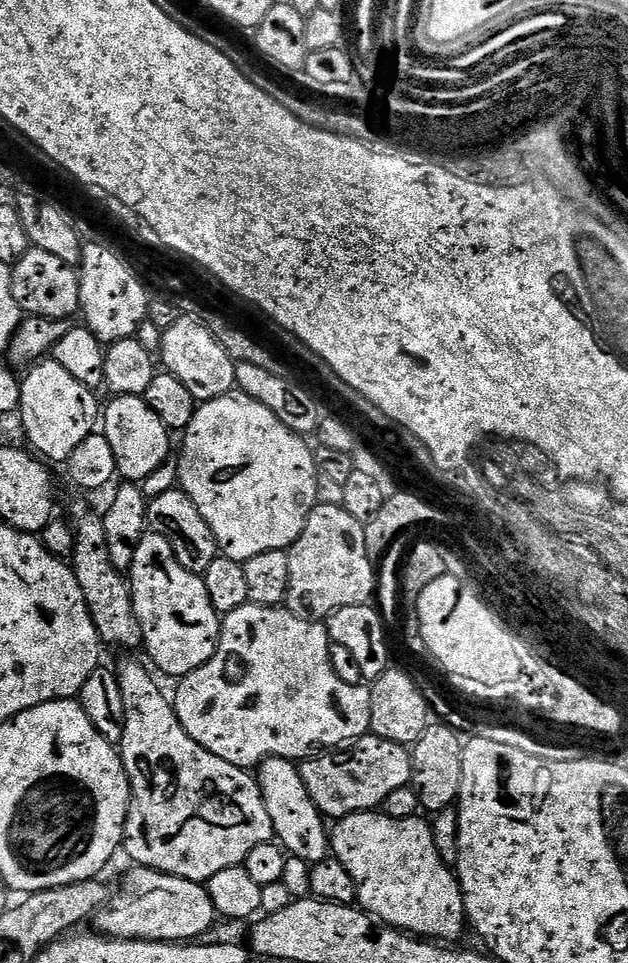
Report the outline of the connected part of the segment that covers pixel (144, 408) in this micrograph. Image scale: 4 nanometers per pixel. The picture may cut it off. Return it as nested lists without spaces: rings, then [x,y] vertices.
[[[112,396],[109,401],[102,412],[102,434],[114,450],[117,473],[128,482],[144,482],[147,476],[155,477],[159,468],[170,460],[170,430],[150,410],[143,396]]]

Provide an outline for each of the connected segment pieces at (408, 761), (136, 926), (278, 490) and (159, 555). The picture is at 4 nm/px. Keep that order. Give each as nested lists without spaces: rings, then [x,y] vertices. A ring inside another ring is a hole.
[[[369,734],[341,747],[335,754],[309,758],[299,765],[299,769],[306,790],[310,790],[310,798],[321,813],[328,818],[339,818],[379,809],[394,790],[409,787],[412,783],[412,753],[403,744]]]
[[[139,866],[131,869],[133,872],[124,880],[120,889],[115,889],[110,903],[100,909],[94,916],[95,931],[118,940],[159,940],[161,942],[192,942],[218,918],[214,902],[210,898],[207,887],[198,882],[190,882],[186,878],[171,876],[165,872],[156,872],[152,868]]]
[[[233,390],[224,396],[219,396],[213,400],[205,400],[197,407],[194,418],[190,426],[183,429],[184,445],[180,448],[180,460],[178,460],[179,475],[178,484],[182,491],[198,506],[198,514],[206,518],[210,530],[216,539],[216,547],[223,555],[231,560],[245,561],[254,558],[254,554],[266,554],[266,550],[287,550],[291,548],[292,543],[302,534],[302,530],[308,521],[308,515],[316,507],[320,499],[320,476],[318,475],[317,457],[313,449],[308,449],[309,441],[300,436],[297,432],[291,432],[280,419],[262,402],[254,402],[245,392]]]
[[[152,532],[150,540],[156,544],[147,539],[138,542],[130,569],[132,605],[140,623],[142,648],[148,651],[151,667],[157,673],[183,678],[210,662],[216,653],[222,616],[214,610],[210,594],[206,594],[203,575],[186,570],[162,534]]]

